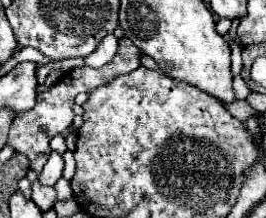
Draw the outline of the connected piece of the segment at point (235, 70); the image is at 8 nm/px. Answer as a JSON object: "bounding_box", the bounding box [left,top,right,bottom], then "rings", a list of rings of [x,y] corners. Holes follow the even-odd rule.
{"bounding_box":[223,35,243,76],"rings":[[[229,35],[223,36],[226,40],[231,40],[231,71],[234,76],[241,73],[243,62],[242,62],[242,49],[239,49],[239,45],[232,40]],[[235,48],[235,49],[234,49]]]}

